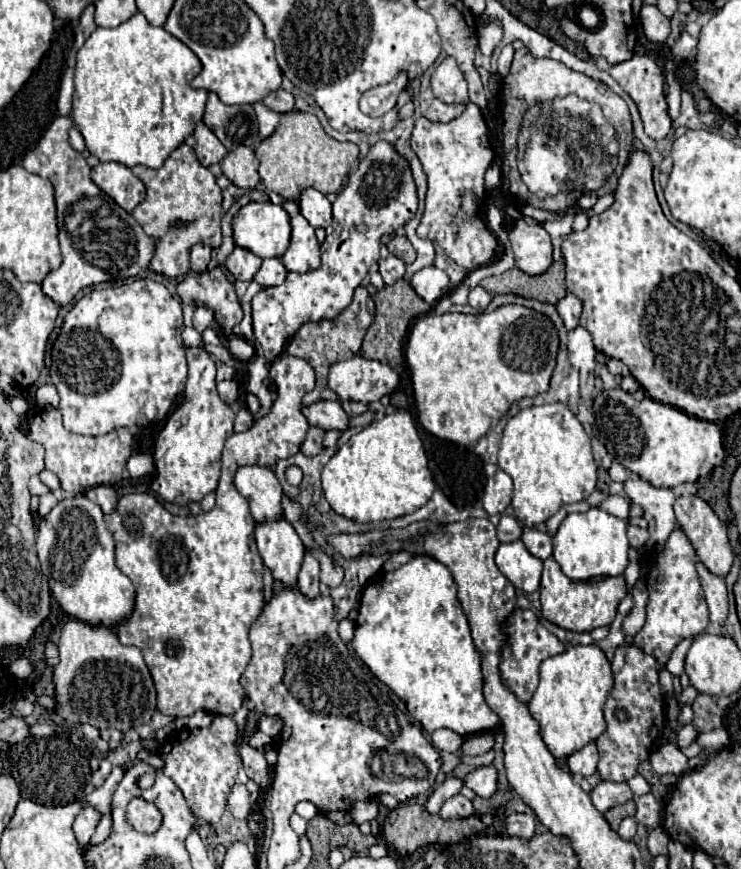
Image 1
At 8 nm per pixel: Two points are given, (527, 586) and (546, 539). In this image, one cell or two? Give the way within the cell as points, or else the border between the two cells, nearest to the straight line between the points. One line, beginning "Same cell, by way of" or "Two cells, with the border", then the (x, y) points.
Two cells, with the border (521, 539), (522, 542), (526, 545), (528, 552), (536, 556), (536, 558), (539, 558), (543, 561)

